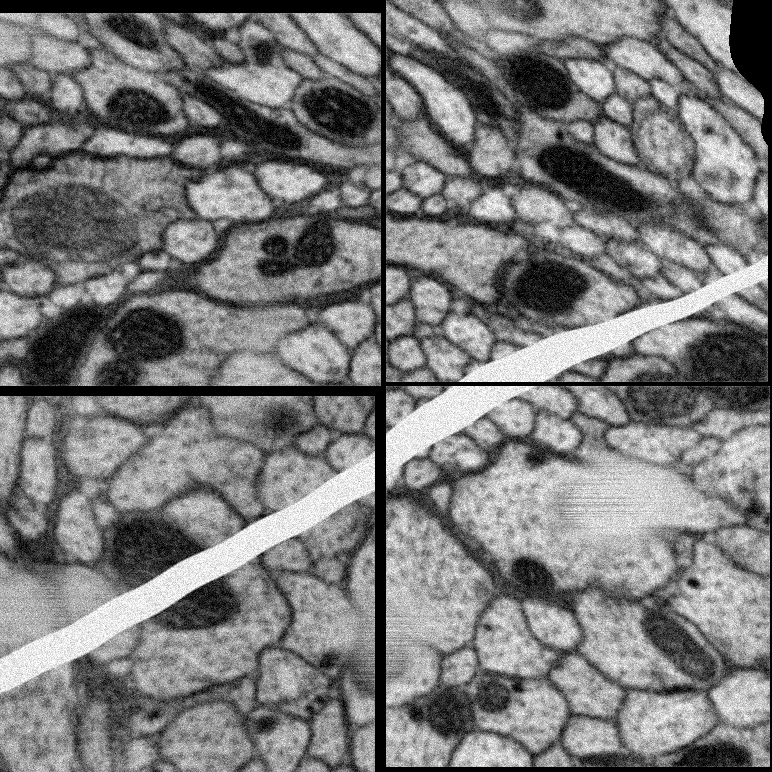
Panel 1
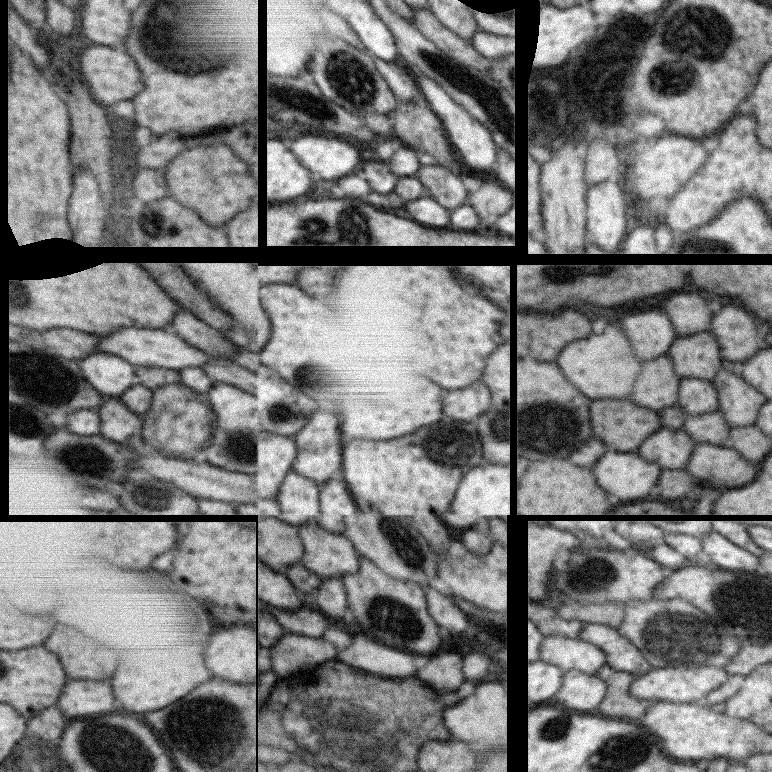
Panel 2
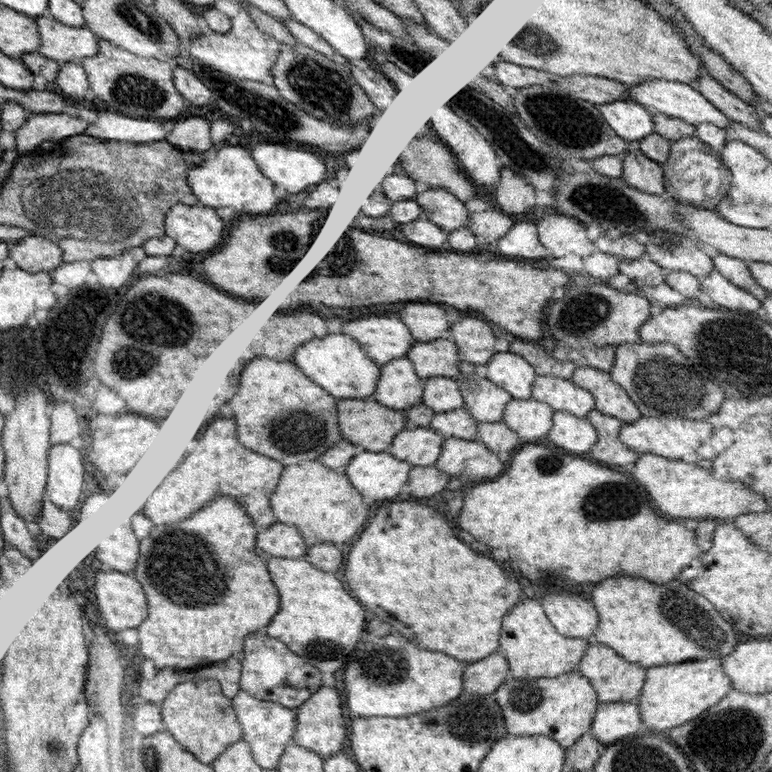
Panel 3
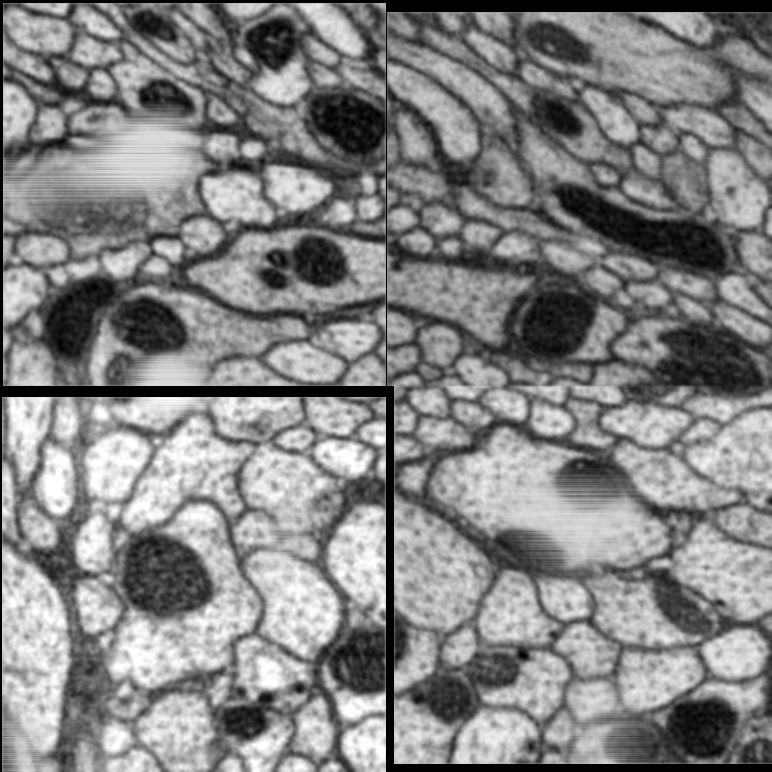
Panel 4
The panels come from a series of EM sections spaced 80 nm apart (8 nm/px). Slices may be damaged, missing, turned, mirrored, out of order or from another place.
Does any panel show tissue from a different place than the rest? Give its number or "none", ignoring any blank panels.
none

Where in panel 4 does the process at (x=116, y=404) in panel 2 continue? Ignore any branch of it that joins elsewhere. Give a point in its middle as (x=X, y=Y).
(x=650, y=193)

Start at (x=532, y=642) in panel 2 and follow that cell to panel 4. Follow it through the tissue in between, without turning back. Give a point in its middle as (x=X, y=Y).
(x=486, y=379)

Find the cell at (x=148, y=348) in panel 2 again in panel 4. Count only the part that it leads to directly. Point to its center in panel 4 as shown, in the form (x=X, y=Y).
(x=712, y=128)

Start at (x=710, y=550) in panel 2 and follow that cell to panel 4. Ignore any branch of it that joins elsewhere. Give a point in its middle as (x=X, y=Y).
(x=737, y=323)

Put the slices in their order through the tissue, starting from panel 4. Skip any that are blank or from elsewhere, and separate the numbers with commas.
4, 1, 3, 2

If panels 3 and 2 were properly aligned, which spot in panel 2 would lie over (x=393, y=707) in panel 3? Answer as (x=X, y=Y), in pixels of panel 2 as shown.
(x=378, y=432)

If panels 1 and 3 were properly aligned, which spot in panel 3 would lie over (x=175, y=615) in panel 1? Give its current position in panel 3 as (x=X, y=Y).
(x=175, y=593)

